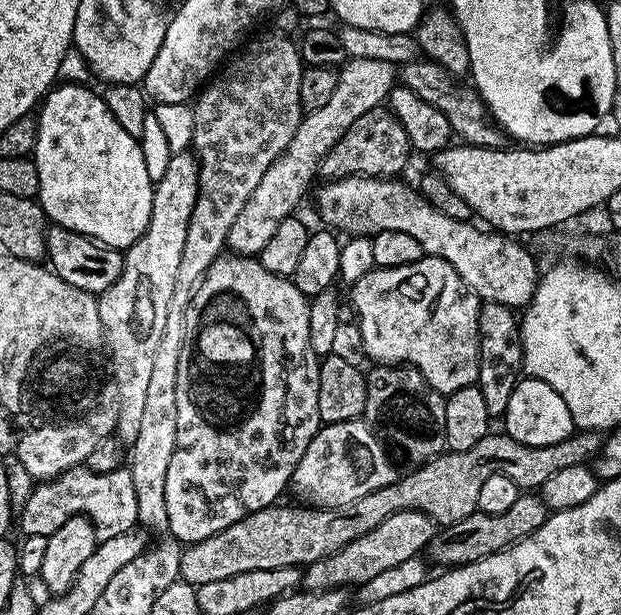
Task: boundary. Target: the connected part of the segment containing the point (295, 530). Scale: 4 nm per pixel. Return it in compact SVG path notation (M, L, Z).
M586 429L569 435L564 441L556 441L556 445L533 447L505 433L491 433L476 441L472 449L437 455L415 466L415 471L403 474L392 485L384 485L376 489L376 493L368 493L368 497L360 497L360 501L343 507L300 511L296 507L275 505L260 509L204 541L189 544L180 557L178 577L197 588L208 585L208 581L236 577L236 573L248 573L252 569L305 569L312 561L320 561L344 549L348 541L372 533L380 521L401 511L424 513L439 528L445 529L478 511L480 485L484 485L487 477L512 477L520 488L541 489L552 473L560 473L560 469L568 469L568 465L593 460L602 450L603 438L603 432Z

